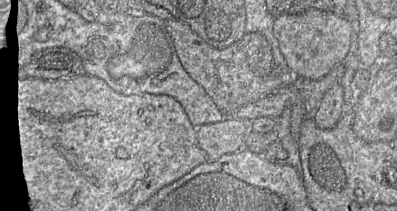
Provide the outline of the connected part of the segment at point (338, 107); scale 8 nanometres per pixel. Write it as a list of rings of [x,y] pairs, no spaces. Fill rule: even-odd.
[[[337,83],[326,92],[313,119],[320,129],[329,130],[337,125],[346,109],[344,89],[341,83]]]

